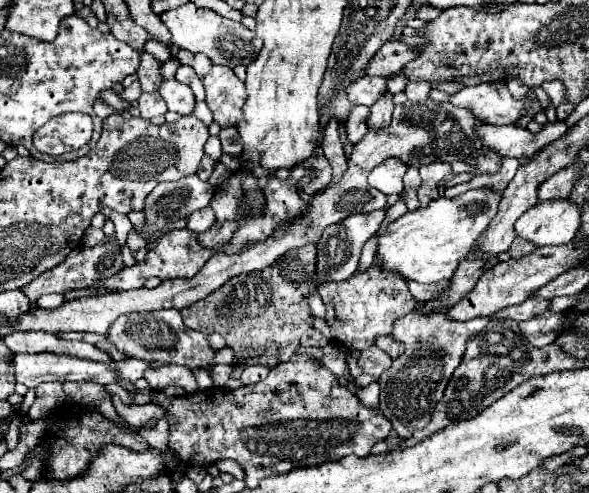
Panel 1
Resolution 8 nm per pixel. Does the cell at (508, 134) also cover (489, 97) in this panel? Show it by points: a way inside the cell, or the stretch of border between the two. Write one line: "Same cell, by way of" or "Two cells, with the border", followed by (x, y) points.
Two cells, with the border (478, 123), (487, 123), (493, 126), (514, 124)

